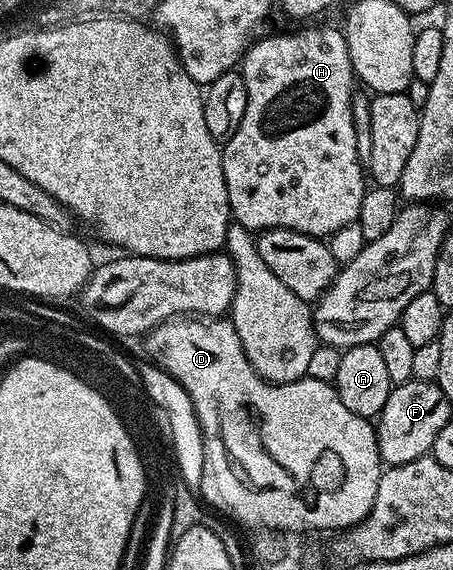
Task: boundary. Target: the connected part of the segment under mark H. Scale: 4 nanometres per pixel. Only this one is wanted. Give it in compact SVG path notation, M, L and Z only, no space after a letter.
M318 25L299 33L278 33L263 41L255 40L240 62L240 72L248 91L244 119L240 119L238 130L221 146L231 218L251 231L291 229L323 239L357 221L368 177L356 151L352 119L356 78L345 32Z

